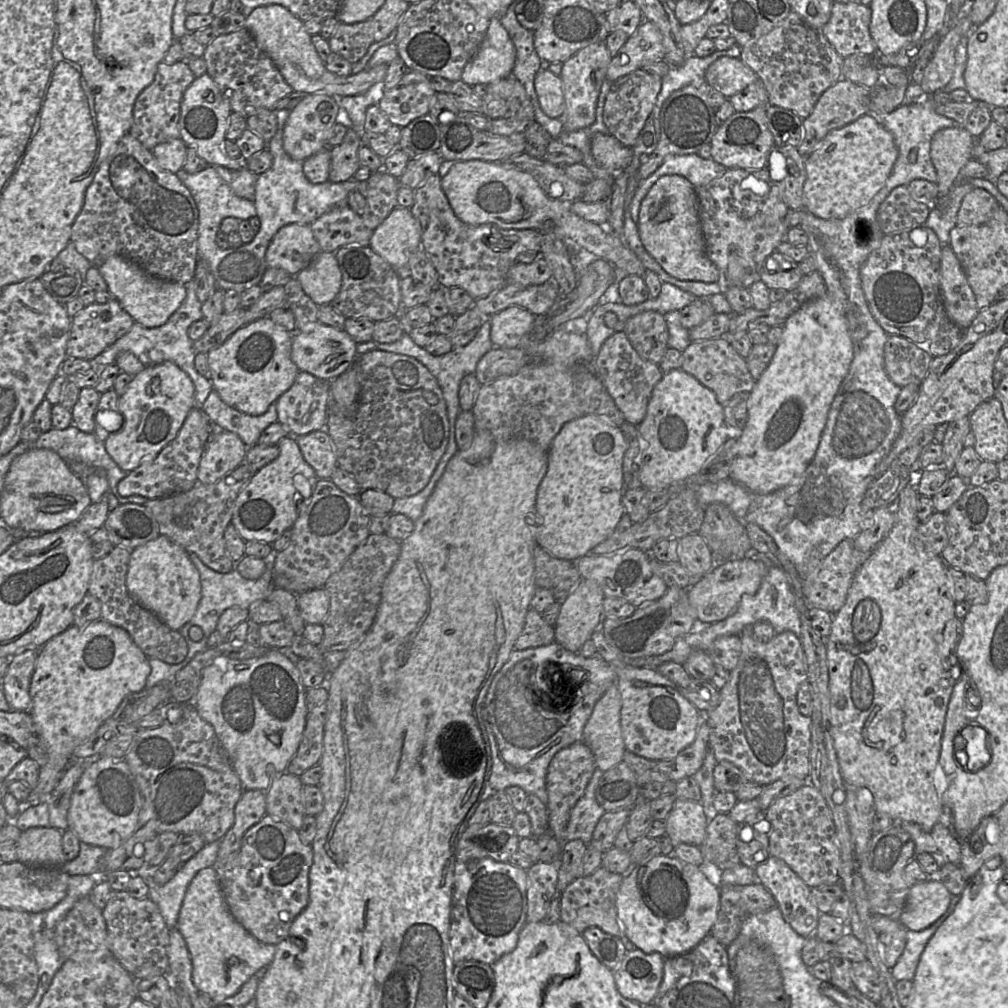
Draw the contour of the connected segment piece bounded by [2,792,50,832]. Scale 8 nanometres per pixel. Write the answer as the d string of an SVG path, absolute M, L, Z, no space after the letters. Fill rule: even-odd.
M6 793L2 800L9 820L14 820L22 832L34 827L49 827L49 809L46 801L37 805L19 803L12 794Z

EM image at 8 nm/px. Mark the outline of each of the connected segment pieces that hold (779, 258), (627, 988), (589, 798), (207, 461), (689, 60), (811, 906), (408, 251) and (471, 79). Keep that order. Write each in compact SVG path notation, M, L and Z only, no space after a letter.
M774 251L770 254L779 263L778 269L771 270L763 262L760 270L760 279L769 289L784 289L786 291L795 288L804 276L799 263L786 257L784 254Z
M638 948L627 952L613 971L620 994L642 1006L653 1004L663 979L664 962L659 953L646 954Z
M595 769L584 794L571 811L563 834L563 842L581 840L587 845L591 842L593 831L606 812L596 800L596 788L603 773Z
M215 429L200 459L197 482L212 484L245 462L248 447L228 430Z
M734 44L727 50L716 50L706 57L689 55L680 66L669 68L668 73L662 78L662 87L652 110L656 136L661 137L661 108L668 97L674 91L690 85L693 82L704 82L706 80L705 74L707 68L722 56L740 59L741 47L738 44Z
M771 855L765 862L755 868L755 873L757 881L775 898L784 920L792 929L804 938L815 936L821 914L812 896L811 888L783 860Z
M397 206L376 228L370 247L399 275L408 270L411 255L421 248L422 227L409 208Z
M499 18L490 19L485 38L464 67L461 80L470 86L491 84L512 75L516 49Z

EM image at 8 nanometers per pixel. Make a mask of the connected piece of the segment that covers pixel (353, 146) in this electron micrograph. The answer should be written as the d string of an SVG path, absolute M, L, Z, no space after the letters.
M352 128L347 130L343 142L331 149L331 165L328 180L334 183L345 182L354 178L361 167L358 150L362 141Z

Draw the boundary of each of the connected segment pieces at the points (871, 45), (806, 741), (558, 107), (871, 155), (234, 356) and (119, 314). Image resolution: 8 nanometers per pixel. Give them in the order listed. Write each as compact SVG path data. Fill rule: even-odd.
M834 1L830 19L823 26L822 32L838 54L843 58L854 54L874 56L877 53L877 46L870 35L870 22L871 9L868 5Z
M745 629L740 634L741 639L741 655L734 669L730 671L730 676L727 683L719 690L719 701L714 709L705 715L705 720L709 725L709 746L712 749L717 762L729 761L737 766L746 776L748 782L755 782L760 785L769 785L773 782L783 779L784 777L797 777L803 780L809 780L810 773L810 744L811 744L811 717L804 716L800 713L797 706L797 691L800 684L807 681L807 666L800 638L791 631L776 633L775 636L767 643L757 641L752 635L752 629Z
M539 69L534 85L544 113L551 118L561 118L566 109L561 77L548 69Z
M865 114L846 126L830 131L814 151L805 158L807 178L803 187L805 210L825 219L843 219L867 205L885 186L898 157L893 135L879 118Z
M269 317L252 321L207 354L211 383L229 406L252 416L264 414L294 383L299 369L291 359L292 334Z
M116 300L105 304L94 302L87 305L71 318L71 328L66 346L66 354L71 358L91 361L129 332L134 323L134 319Z

